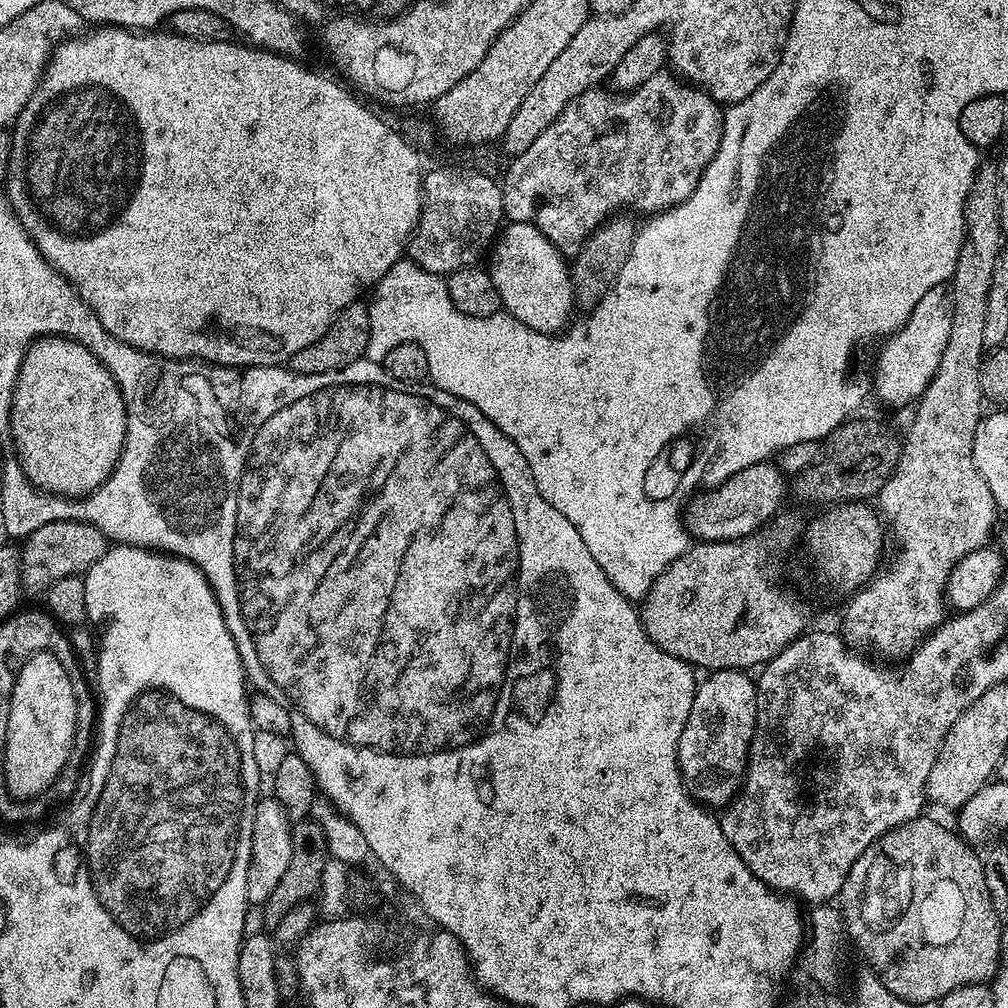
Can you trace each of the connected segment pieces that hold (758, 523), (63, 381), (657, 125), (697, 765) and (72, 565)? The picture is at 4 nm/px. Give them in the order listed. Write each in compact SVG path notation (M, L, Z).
M774 462L746 466L746 470L738 470L726 478L726 482L701 491L695 497L697 500L687 505L686 527L689 537L700 542L711 542L753 536L781 511L780 503L789 492L789 481Z
M43 336L33 341L20 364L10 426L11 437L18 448L16 454L33 485L68 499L88 496L108 480L116 468L125 444L127 421L128 410L117 380L88 347L60 336Z
M661 70L632 92L617 94L604 90L593 86L571 100L527 150L511 157L512 165L502 179L505 217L509 221L532 223L564 254L579 252L590 233L621 210L659 214L688 200L722 142L721 105L703 88L677 78L671 71Z
M721 668L705 676L696 689L682 738L678 738L678 762L688 793L709 809L720 810L731 804L748 768L748 751L756 733L756 680L735 668Z
M59 520L50 522L23 541L20 548L20 582L25 589L40 588L46 590L58 578L67 576L83 577L84 573L102 558L110 547L108 537L102 534L93 524L81 520Z

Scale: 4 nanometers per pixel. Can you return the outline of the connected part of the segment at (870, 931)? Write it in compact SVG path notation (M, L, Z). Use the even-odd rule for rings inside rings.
M921 814L916 820L906 822L894 830L882 834L882 838L874 841L858 858L858 862L854 862L854 866L850 866L850 874L844 883L842 911L844 913L844 931L847 939L852 939L853 946L864 955L864 960L868 963L865 965L879 976L881 982L886 986L886 990L890 990L890 994L894 994L914 1006L920 1006L920 1004L935 1005L943 996L950 994L950 990L956 990L962 986L988 984L992 977L996 975L996 969L1000 966L1000 929L1002 921L996 915L994 906L990 906L990 890L986 890L984 861L981 853L975 847L968 844L953 829L952 832L946 825L931 820L928 814Z

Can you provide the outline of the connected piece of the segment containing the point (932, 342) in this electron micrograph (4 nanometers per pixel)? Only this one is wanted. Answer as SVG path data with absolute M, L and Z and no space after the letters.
M941 286L938 288L931 288L926 290L926 295L922 297L922 302L918 302L918 306L914 306L914 310L910 314L910 318L904 323L903 328L899 328L893 336L887 337L883 341L884 344L880 348L880 353L876 356L876 388L874 384L874 392L877 392L882 399L888 404L908 404L911 405L913 402L919 401L921 394L923 394L928 385L931 384L934 374L938 370L938 362L942 362L942 350L946 350L946 342L950 339L950 322L952 321L952 297L947 287Z

